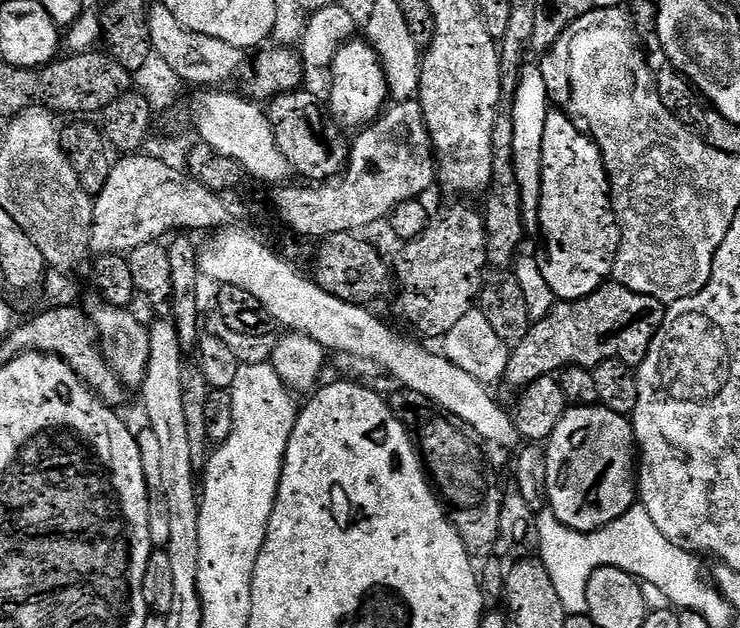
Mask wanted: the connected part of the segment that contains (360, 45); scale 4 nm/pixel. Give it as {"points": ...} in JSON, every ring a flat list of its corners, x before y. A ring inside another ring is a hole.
{"points":[[353,38,342,45,336,57,332,59,330,75,332,93,329,94,327,103,330,105,331,115,345,129,356,130,361,126,367,126,385,111,390,100,386,74,384,67,380,65,378,54,367,39]]}

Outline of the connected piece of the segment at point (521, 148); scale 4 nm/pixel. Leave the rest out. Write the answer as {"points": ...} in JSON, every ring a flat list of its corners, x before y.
{"points":[[525,63,516,88,512,118,514,120,514,174,518,178,518,190,522,194,525,229,537,227,540,218,540,191,542,190,542,143,546,118,552,103,546,90,546,80,537,63]]}

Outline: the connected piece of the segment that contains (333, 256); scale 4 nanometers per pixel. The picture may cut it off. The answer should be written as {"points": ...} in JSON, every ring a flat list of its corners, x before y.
{"points":[[351,232,338,233,333,236,326,237,319,241,320,249,316,252,316,273,314,279,322,290,326,290,330,294,334,294,334,298,342,298,351,304,371,305,371,300,376,300,379,296,384,296,388,291,391,293,394,288,394,272,384,261,384,256,371,244,368,240,359,240,359,235]]}

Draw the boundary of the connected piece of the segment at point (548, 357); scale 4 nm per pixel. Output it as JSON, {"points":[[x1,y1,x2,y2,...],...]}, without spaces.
{"points":[[615,282,601,284,597,292,591,292,581,300,559,301,553,304,550,314,546,314,546,318,535,321,526,334,526,338,522,338,522,342,518,342,511,349,503,383,516,388,515,390,523,390,543,376,559,374,572,366,593,369,607,360,621,360,627,364,638,366,646,358,658,330,664,324,665,311,666,305,658,298,638,294]]}

